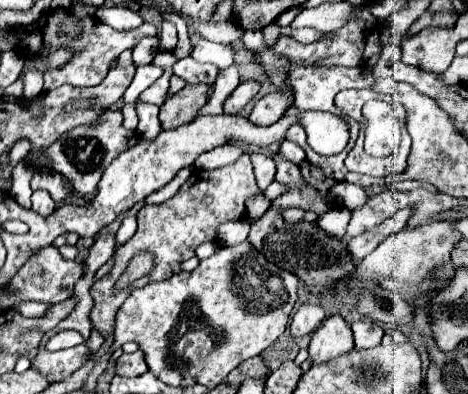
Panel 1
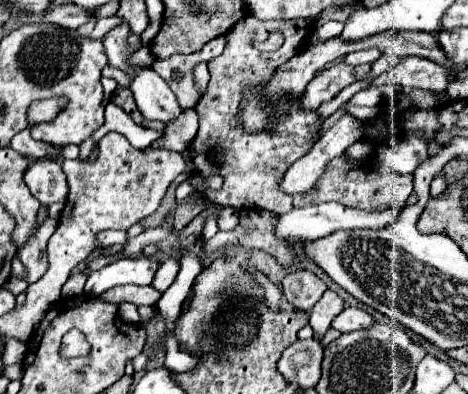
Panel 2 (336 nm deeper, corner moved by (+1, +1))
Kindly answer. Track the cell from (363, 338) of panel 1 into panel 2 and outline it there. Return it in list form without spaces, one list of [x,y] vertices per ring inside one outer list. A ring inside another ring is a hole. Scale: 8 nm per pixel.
[[[346,307],[334,321],[332,327],[338,329],[340,333],[348,333],[348,331],[360,331],[360,329],[368,329],[374,323],[372,315],[368,315],[362,309],[356,307]]]

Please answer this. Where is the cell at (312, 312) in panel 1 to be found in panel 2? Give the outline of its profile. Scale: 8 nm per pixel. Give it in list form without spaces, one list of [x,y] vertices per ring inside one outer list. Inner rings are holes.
[[[298,269],[282,279],[282,293],[286,295],[288,303],[302,311],[310,311],[324,291],[324,281],[320,281],[312,271]]]

